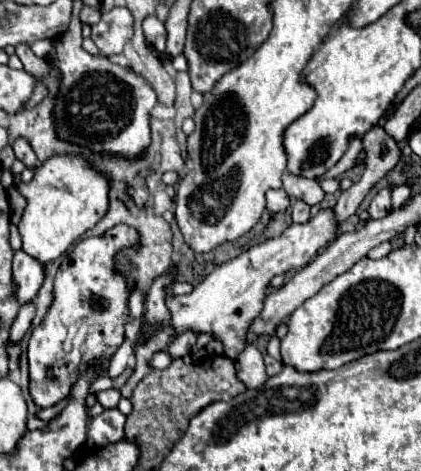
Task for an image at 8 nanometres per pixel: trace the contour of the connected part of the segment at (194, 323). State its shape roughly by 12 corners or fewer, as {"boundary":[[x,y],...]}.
{"boundary":[[332,210],[166,296],[176,336],[212,334],[236,360],[276,274],[336,236]]}

